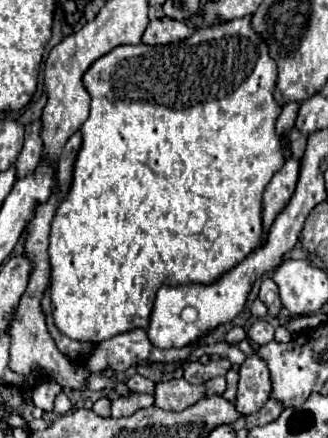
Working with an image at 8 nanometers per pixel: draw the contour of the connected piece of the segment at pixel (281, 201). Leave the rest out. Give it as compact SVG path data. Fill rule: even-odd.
M289 157L285 161L285 165L273 175L271 183L267 185L265 195L263 195L263 227L265 227L265 233L269 231L277 213L289 203L289 199L295 191L295 185L297 185L297 177L299 177L299 161L295 157Z

